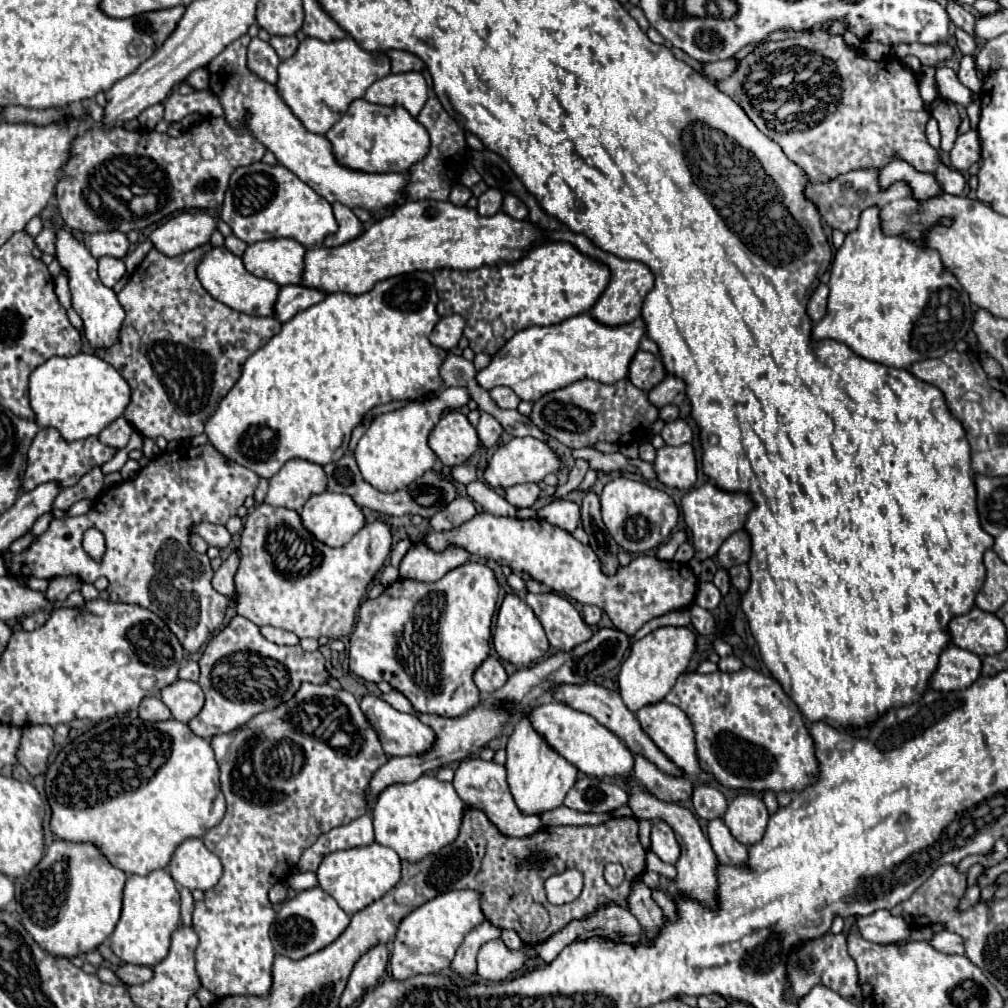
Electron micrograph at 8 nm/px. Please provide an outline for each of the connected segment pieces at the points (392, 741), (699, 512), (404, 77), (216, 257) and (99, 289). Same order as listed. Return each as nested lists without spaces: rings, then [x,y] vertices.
[[[364,696],[360,700],[360,708],[366,714],[368,722],[372,724],[374,732],[378,734],[382,748],[388,756],[420,756],[420,754],[426,754],[428,750],[432,750],[432,746],[436,742],[436,734],[430,726],[422,724],[416,716],[402,714],[402,712],[394,710],[392,706],[388,706],[386,702],[382,702],[380,698],[374,698],[374,696]]]
[[[706,482],[700,488],[692,488],[690,492],[686,492],[682,496],[682,514],[684,514],[684,522],[686,528],[692,536],[694,542],[694,560],[704,562],[708,558],[712,558],[720,544],[734,532],[744,528],[746,516],[748,512],[754,508],[754,502],[748,498],[748,494],[730,494],[724,490],[718,490],[712,482]]]
[[[420,72],[388,74],[376,80],[364,98],[372,104],[402,106],[416,118],[428,100],[428,84]]]
[[[216,246],[216,248],[208,250],[202,256],[202,260],[196,268],[196,274],[198,274],[198,280],[202,282],[204,290],[212,298],[216,298],[218,302],[222,302],[238,312],[252,314],[252,316],[270,316],[274,312],[274,302],[276,302],[276,294],[278,294],[280,286],[266,278],[256,278],[250,272],[246,272],[242,260],[226,248]]]
[[[60,230],[58,240],[56,240],[56,260],[60,266],[68,272],[70,280],[70,292],[72,292],[72,308],[80,314],[84,322],[84,334],[94,350],[108,350],[120,340],[120,328],[126,318],[126,312],[122,304],[118,302],[116,294],[112,288],[106,288],[100,278],[98,278],[98,262],[96,258],[88,252],[88,248],[72,238],[68,230]]]

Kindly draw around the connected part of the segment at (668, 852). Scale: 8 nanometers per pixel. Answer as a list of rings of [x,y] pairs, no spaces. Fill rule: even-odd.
[[[654,822],[652,824],[652,846],[650,850],[664,862],[676,864],[680,856],[680,846],[674,838],[672,828],[666,822]]]

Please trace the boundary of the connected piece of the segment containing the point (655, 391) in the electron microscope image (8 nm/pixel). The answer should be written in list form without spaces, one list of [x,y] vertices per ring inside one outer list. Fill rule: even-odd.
[[[666,376],[658,386],[654,386],[648,392],[648,400],[656,408],[662,408],[666,404],[678,404],[684,398],[686,398],[686,394],[684,394],[684,382],[678,380],[676,376]]]

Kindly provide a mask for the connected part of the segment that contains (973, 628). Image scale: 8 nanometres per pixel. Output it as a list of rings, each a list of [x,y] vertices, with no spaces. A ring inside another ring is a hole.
[[[974,606],[968,614],[954,616],[948,624],[952,642],[978,656],[998,654],[1006,646],[1004,624],[990,612]]]

